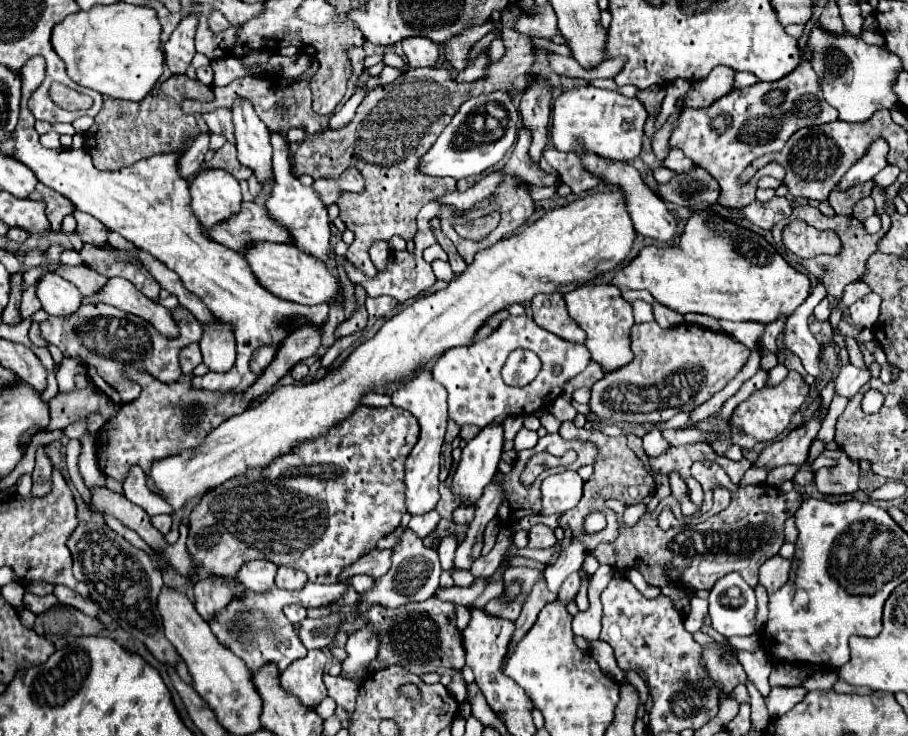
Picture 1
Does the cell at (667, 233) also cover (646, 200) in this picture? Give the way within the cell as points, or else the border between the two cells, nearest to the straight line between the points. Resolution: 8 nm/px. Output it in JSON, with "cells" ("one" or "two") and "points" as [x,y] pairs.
{"cells":"one","points":[[657,217]]}

